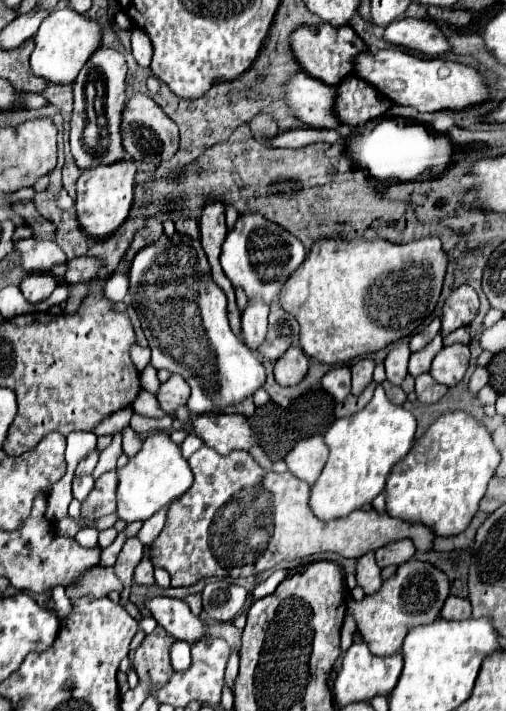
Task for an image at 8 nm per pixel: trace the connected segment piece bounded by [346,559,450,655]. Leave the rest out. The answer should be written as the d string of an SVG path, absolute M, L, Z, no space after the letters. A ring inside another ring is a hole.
M410 559L402 563L396 569L396 573L390 579L386 579L376 593L364 595L362 601L354 601L350 597L346 601L346 607L348 613L354 617L358 633L362 635L368 649L374 655L394 655L396 651L400 651L404 637L412 627L426 625L438 619L438 613L448 597L448 591L450 591L448 577L440 569L426 561Z

